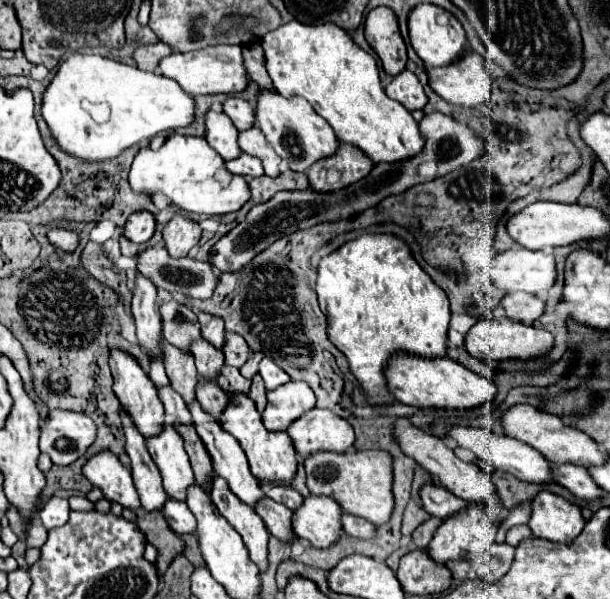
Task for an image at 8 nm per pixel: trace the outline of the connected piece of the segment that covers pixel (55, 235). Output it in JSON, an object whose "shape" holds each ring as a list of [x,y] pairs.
{"shape":[[[49,230],[47,238],[49,238],[51,244],[55,244],[57,248],[67,250],[67,252],[73,252],[77,242],[79,242],[79,236],[71,230]]]}

